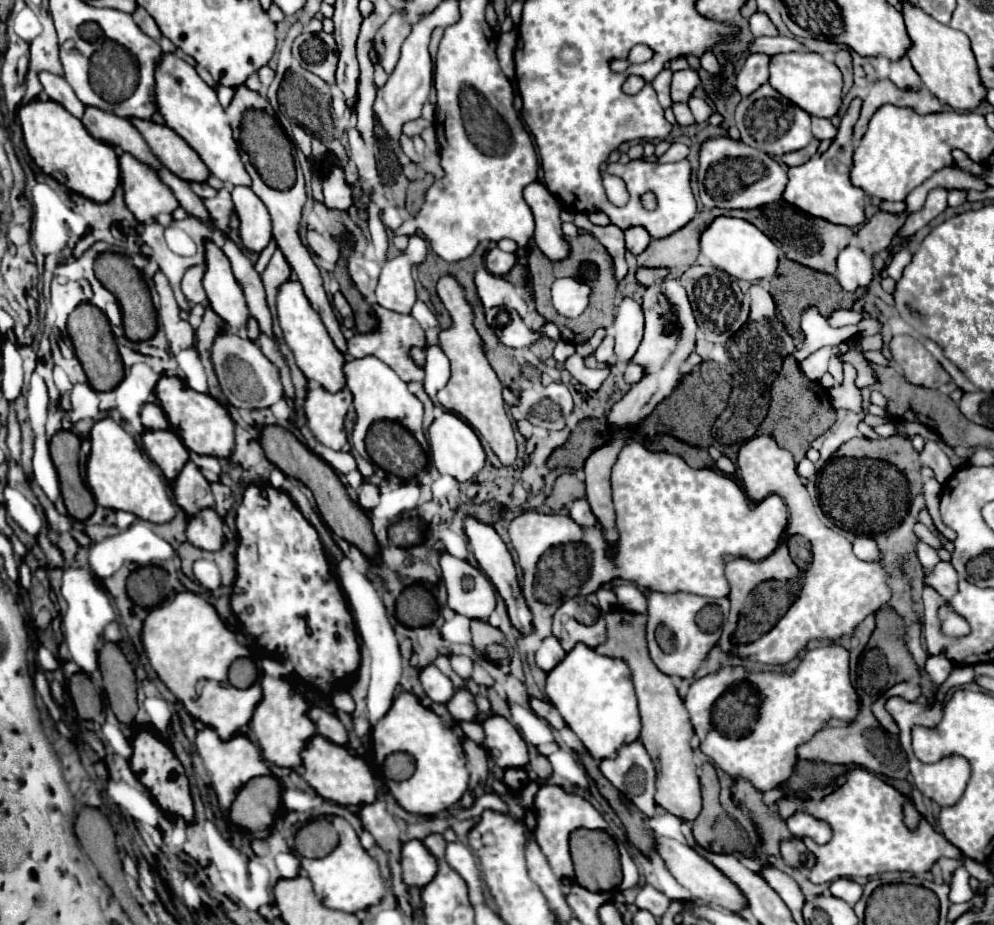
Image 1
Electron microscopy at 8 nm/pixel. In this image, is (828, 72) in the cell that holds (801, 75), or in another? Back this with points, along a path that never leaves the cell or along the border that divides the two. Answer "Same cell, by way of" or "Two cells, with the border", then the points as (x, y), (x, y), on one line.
Same cell, by way of (814, 78)

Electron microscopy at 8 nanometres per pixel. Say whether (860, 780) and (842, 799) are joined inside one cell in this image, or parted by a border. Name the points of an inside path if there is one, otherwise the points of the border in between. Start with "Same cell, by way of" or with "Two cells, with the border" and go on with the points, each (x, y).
Same cell, by way of (859, 791)

